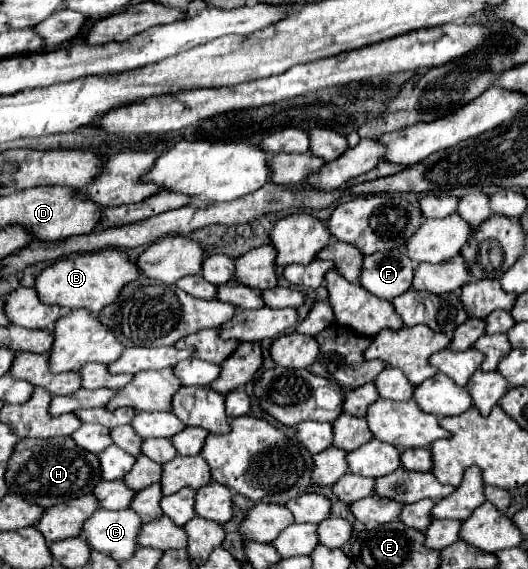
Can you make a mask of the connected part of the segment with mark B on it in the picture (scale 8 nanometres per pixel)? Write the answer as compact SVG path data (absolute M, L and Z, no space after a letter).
M105 248L87 254L73 254L69 258L61 258L55 264L47 266L37 278L35 290L39 290L39 296L45 304L57 304L69 310L89 308L97 316L101 308L113 304L119 292L139 276L141 270L137 268L135 262L131 262L131 258L125 252L115 248Z

